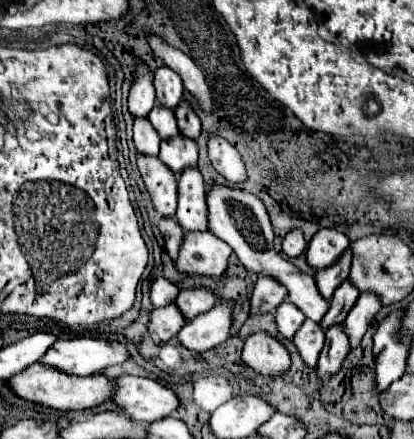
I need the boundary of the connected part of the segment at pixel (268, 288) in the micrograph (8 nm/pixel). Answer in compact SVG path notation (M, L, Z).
M259 276L251 296L251 314L273 312L285 298L287 298L287 288L279 280L271 276Z

